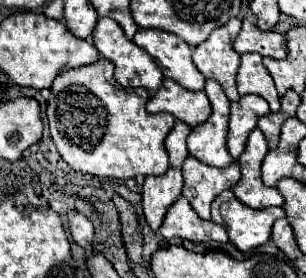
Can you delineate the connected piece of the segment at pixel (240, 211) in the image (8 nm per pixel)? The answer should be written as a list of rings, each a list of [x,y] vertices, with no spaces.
[[[232,190],[222,192],[212,202],[212,222],[226,228],[230,242],[240,252],[248,252],[268,242],[274,220],[282,216],[282,208],[246,208]]]

